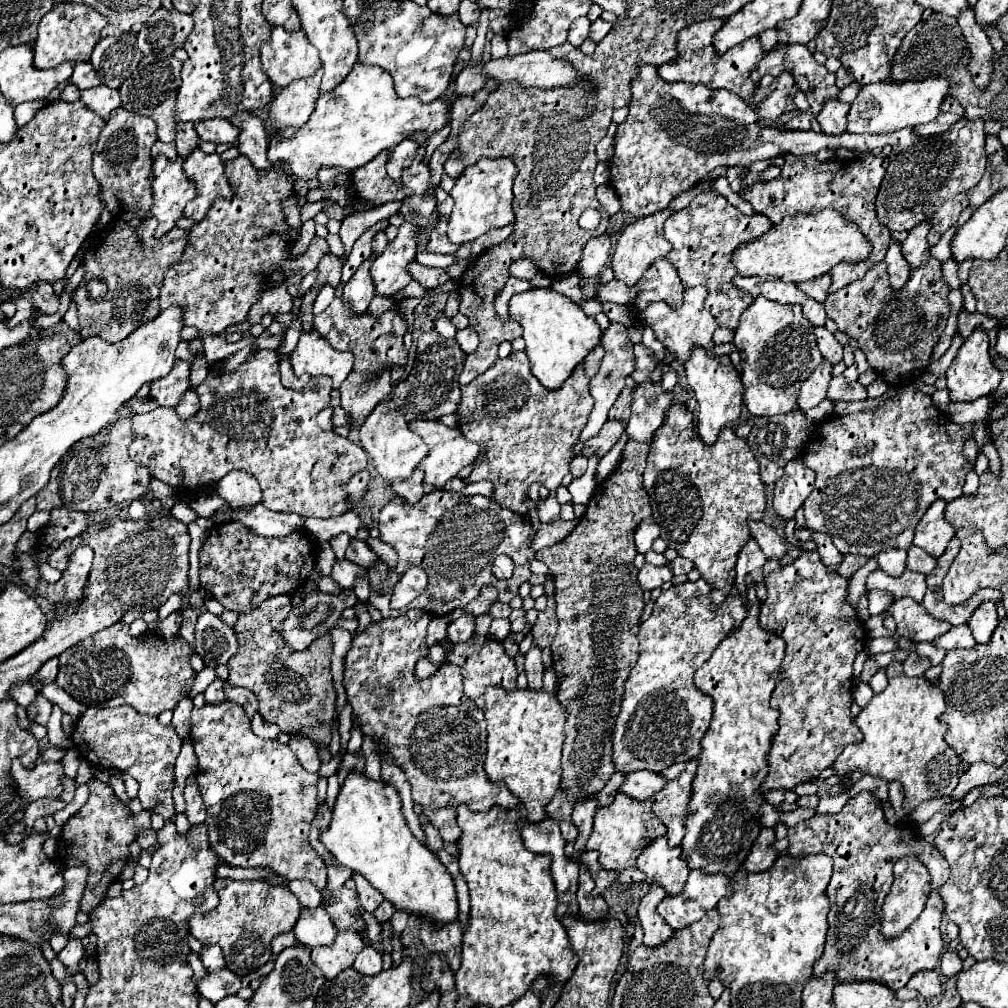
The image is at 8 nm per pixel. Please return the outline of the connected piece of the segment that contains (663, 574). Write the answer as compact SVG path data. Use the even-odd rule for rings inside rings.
M646 563L646 565L640 569L640 573L638 573L638 583L640 583L640 587L642 587L644 591L652 591L652 589L658 589L658 587L662 587L664 583L668 583L672 577L674 577L674 575L672 575L672 571L670 571L668 565L656 567L656 565Z

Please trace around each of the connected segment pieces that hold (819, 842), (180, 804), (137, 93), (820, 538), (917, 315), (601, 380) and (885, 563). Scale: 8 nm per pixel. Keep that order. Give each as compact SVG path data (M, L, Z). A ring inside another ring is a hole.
M868 791L848 799L840 813L814 815L812 819L788 829L788 855L802 857L826 853L834 861L834 873L826 889L826 897L830 901L830 929L824 953L820 961L814 963L814 973L834 971L838 981L876 979L896 991L908 983L912 973L920 969L936 969L944 947L940 935L940 921L944 913L940 887L948 879L950 867L940 851L918 835L918 827L912 821L898 821L896 825L890 825L884 819L882 807ZM904 855L914 855L926 865L932 877L932 893L928 895L926 909L914 925L902 931L900 937L888 941L878 933L878 909L894 881L894 863Z
M186 739L178 757L176 757L176 765L174 765L174 803L176 803L176 811L182 813L184 811L184 787L186 787L186 779L190 775L196 773L196 765L198 759L194 755L194 747L192 743Z
M148 55L138 63L138 69L132 73L130 79L126 79L120 87L122 105L126 109L132 109L140 115L148 115L158 125L158 139L164 143L170 143L176 137L176 95L180 89L180 71L182 63L174 59L172 55Z
M808 529L808 531L812 533L812 541L816 543L816 551L818 551L818 555L822 557L822 561L828 563L828 567L830 567L832 571L836 571L836 565L838 565L842 553L832 545L832 539L830 539L828 535L816 533L816 531L812 531L812 529Z
M874 265L862 281L834 291L824 301L828 317L832 317L838 329L848 329L848 335L860 345L870 367L882 375L890 385L910 385L916 377L924 375L930 365L930 355L938 343L950 315L946 299L948 285L940 277L940 265L924 265L914 269L908 283L900 291L892 291L888 285L886 265ZM850 289L862 289L852 293Z
M610 321L610 327L608 327L608 329L604 331L604 335L602 335L602 345L604 345L604 349L606 349L606 355L604 355L604 359L602 359L602 363L600 363L600 371L590 379L590 395L594 397L594 407L592 407L592 411L590 411L590 415L588 415L586 427L580 431L580 437L578 437L578 441L574 443L574 447L572 447L572 457L582 455L582 449L584 449L586 441L592 439L594 435L598 435L598 431L600 431L602 425L604 425L604 421L608 419L610 407L614 405L614 401L618 399L620 391L624 389L624 379L626 379L626 377L632 373L632 369L634 369L632 341L628 339L628 331L626 331L624 325L620 325L620 323L616 323L616 321Z
M884 549L876 555L878 567L890 577L900 577L906 569L906 551L904 549Z

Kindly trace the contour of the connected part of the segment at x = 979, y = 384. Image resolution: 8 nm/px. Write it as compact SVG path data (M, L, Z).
M978 327L972 331L968 339L964 339L962 347L958 349L952 365L946 371L946 387L950 391L952 401L974 401L978 397L990 395L1000 385L1000 369L994 365L988 349L988 335L986 329Z

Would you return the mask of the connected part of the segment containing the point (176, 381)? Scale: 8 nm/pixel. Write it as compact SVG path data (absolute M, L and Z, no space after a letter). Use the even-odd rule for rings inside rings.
M176 359L176 365L168 377L162 377L160 381L152 381L150 385L150 399L156 401L158 405L166 407L176 407L180 403L180 397L188 391L188 375L190 375L190 365L186 361Z

